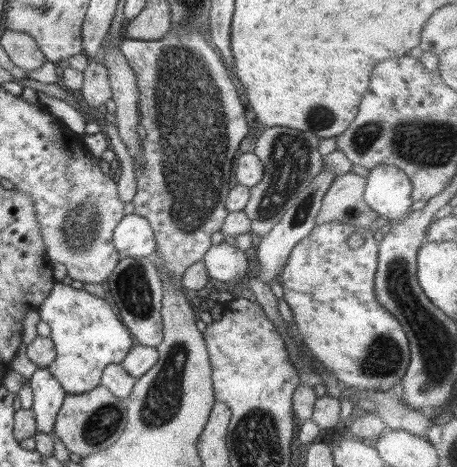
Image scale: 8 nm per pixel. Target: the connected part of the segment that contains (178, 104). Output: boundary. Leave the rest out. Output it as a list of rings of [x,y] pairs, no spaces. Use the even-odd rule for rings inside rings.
[[[181,26],[179,30],[169,30],[169,35],[165,36],[159,41],[145,41],[145,40],[133,40],[125,39],[121,42],[122,54],[127,57],[127,61],[130,62],[131,70],[135,73],[135,81],[137,81],[137,88],[140,90],[139,98],[139,114],[140,123],[146,130],[146,138],[141,142],[141,149],[143,154],[140,158],[135,160],[135,178],[137,180],[137,193],[133,197],[132,203],[134,206],[134,213],[139,216],[145,217],[154,232],[154,238],[156,240],[157,248],[155,248],[153,254],[153,264],[159,272],[159,276],[167,275],[173,279],[173,283],[177,283],[181,290],[185,290],[181,277],[185,270],[189,268],[195,261],[201,261],[205,252],[211,247],[211,236],[214,232],[217,232],[223,226],[225,218],[229,214],[227,207],[225,206],[225,199],[227,198],[230,189],[230,176],[231,169],[235,166],[235,152],[237,148],[241,146],[241,140],[245,138],[247,134],[247,120],[245,120],[245,110],[239,102],[239,96],[235,92],[235,86],[233,82],[229,80],[229,74],[227,70],[223,68],[219,56],[213,52],[213,48],[201,38],[201,34],[197,30],[187,30],[187,26]]]

